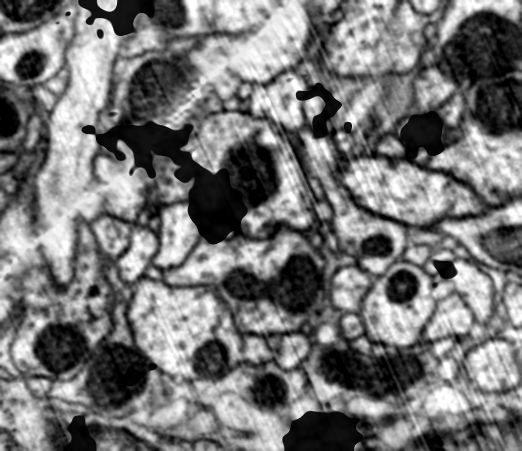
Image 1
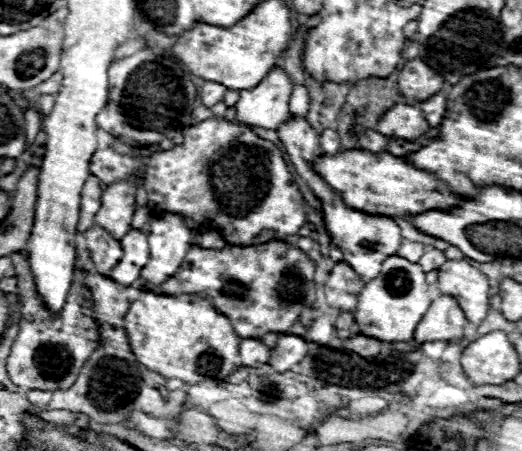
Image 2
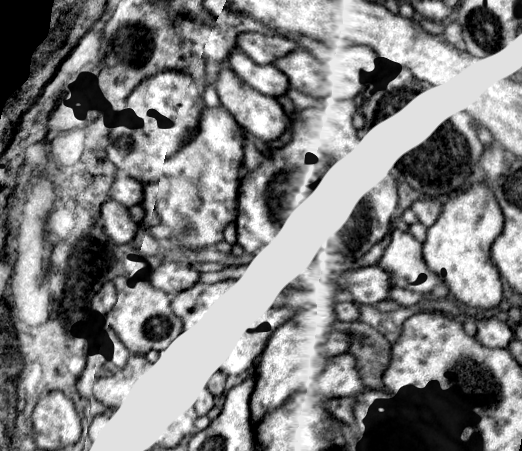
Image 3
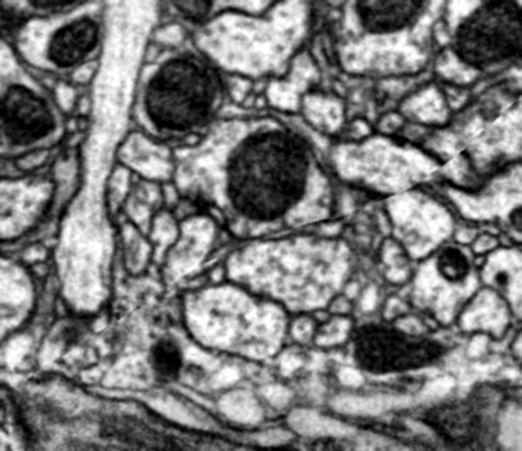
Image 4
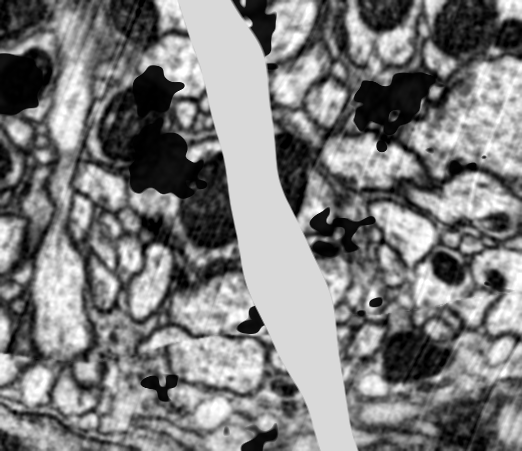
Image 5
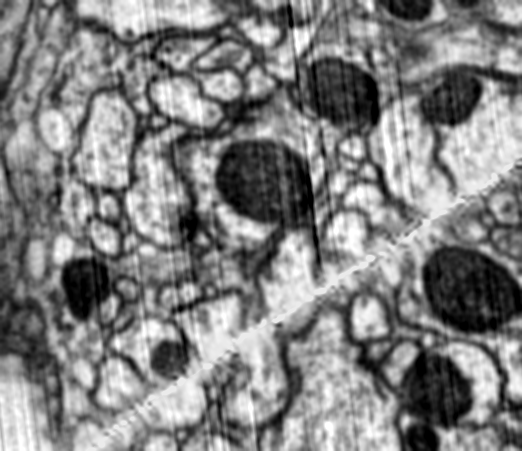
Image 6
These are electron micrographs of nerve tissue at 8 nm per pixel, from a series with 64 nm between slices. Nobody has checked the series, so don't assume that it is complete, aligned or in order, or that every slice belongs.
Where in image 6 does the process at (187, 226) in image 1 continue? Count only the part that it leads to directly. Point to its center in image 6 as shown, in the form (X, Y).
(178, 98)

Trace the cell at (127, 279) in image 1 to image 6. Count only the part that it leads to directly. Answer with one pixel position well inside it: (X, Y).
(225, 86)

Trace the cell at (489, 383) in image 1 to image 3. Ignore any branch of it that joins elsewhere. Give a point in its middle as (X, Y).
(55, 425)

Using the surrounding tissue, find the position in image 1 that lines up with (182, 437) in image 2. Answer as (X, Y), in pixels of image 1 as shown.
(182, 429)

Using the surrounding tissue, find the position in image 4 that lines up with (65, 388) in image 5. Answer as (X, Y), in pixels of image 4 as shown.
(49, 353)

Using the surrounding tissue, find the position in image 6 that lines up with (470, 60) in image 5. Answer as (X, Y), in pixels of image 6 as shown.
(399, 399)

